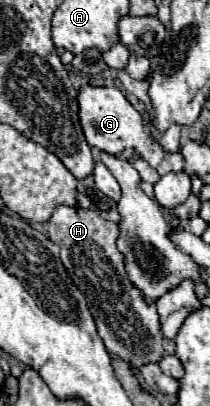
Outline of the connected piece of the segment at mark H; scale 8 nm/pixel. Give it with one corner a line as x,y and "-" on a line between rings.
58,206
48,220
48,238
60,246
60,260
68,276
74,280
74,286
86,294
106,350
122,360
128,360
134,368
142,368
142,364
156,364
162,360
164,336
158,324
156,302
146,302
142,290
126,276
122,254
116,248
118,232
120,228
116,222
104,220
96,212
80,206

